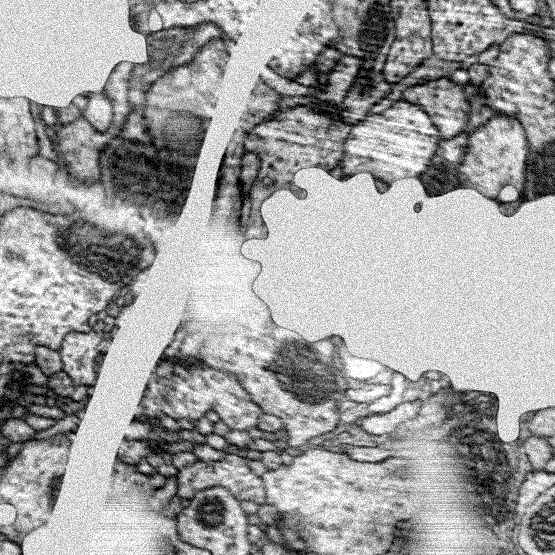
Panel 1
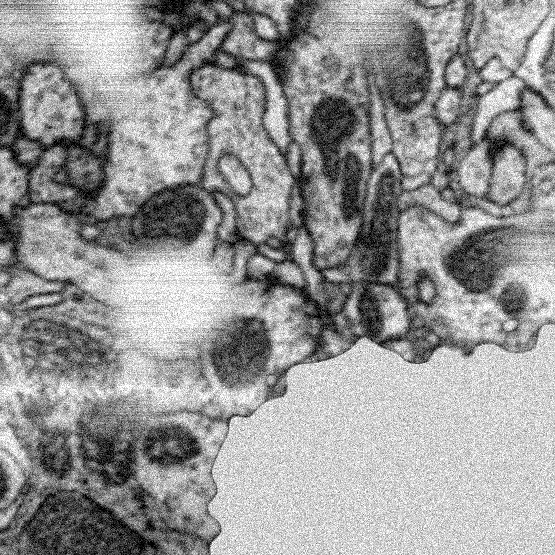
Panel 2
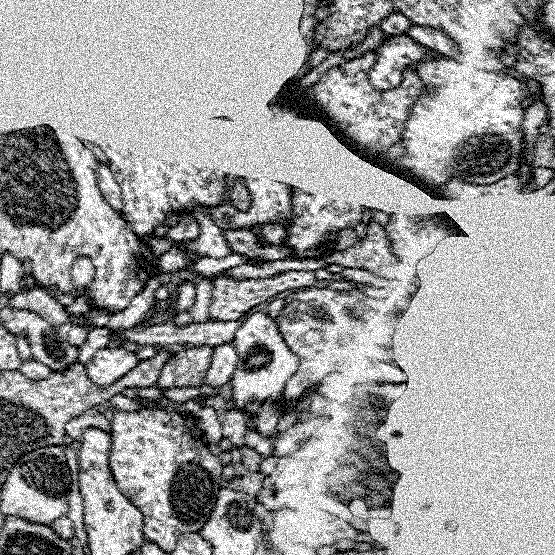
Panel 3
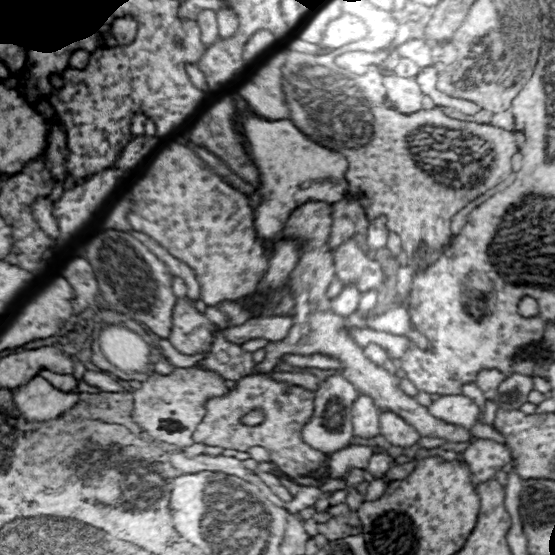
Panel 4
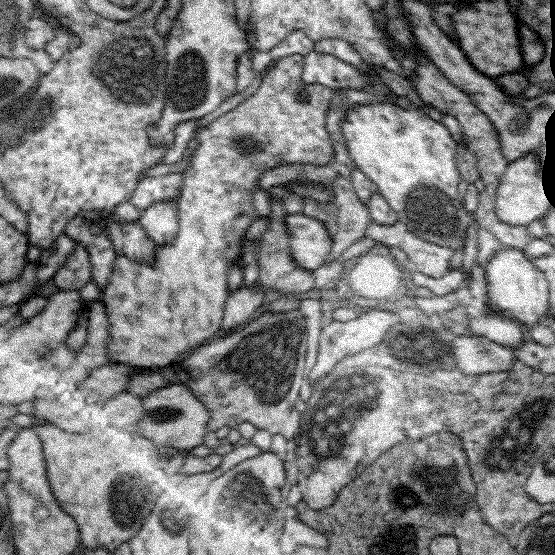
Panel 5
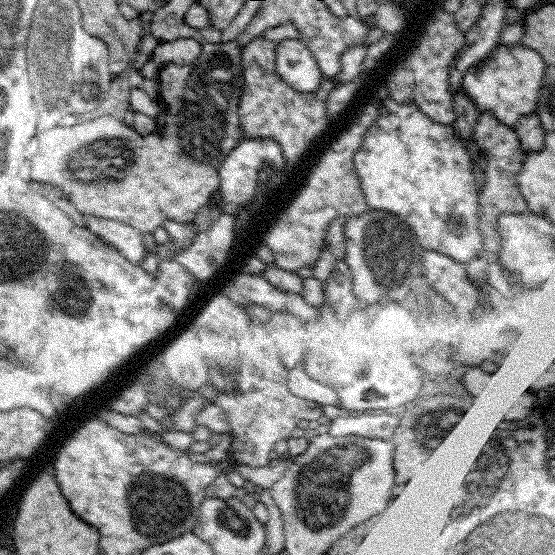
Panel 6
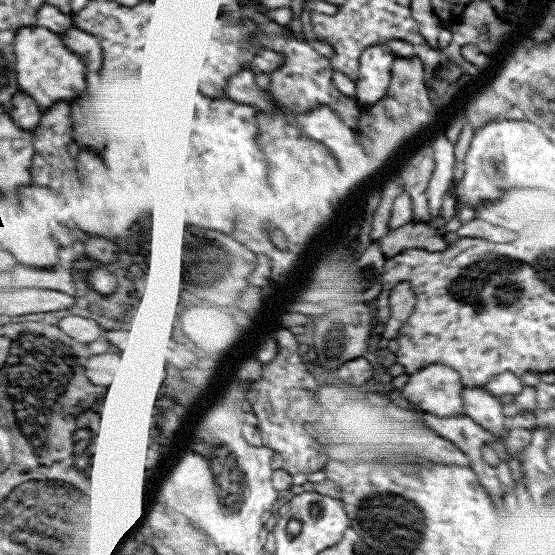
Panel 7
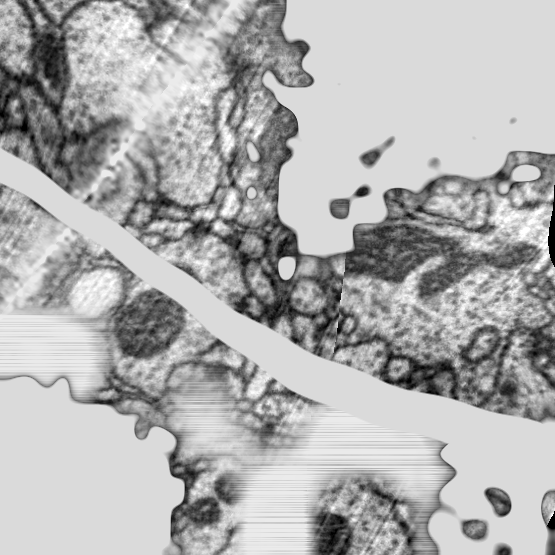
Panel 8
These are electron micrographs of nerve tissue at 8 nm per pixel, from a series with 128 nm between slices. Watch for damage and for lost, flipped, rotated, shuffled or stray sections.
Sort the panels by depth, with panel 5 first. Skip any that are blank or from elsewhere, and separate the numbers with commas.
5, 3, 4, 6, 7, 2, 8, 1

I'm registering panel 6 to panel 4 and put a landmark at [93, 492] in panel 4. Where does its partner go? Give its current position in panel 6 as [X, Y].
[477, 484]

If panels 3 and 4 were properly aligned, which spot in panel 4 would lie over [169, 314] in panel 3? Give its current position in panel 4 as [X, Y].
[409, 368]

